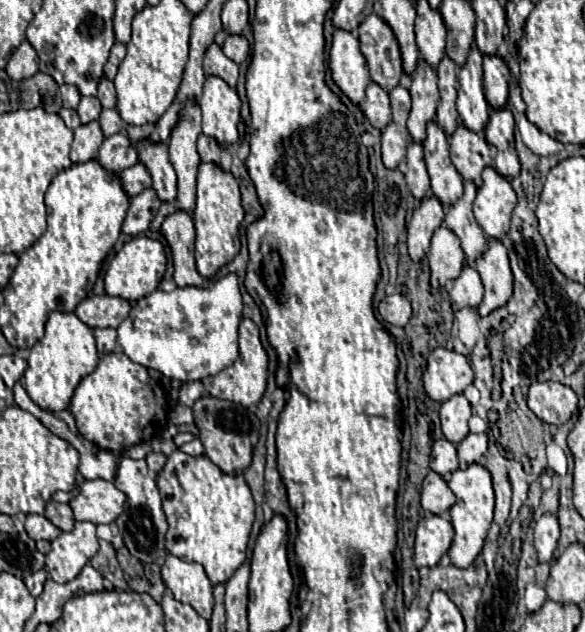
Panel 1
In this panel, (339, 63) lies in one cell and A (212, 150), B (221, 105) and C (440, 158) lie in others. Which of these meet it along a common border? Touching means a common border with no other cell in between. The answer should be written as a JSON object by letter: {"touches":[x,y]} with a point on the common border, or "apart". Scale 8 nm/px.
{"A":"apart","B":"apart","C":"apart"}

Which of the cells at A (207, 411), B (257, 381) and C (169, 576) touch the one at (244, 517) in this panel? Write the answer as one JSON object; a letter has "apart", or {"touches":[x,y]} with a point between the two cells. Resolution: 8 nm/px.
{"A":{"touches":[219,466]},"B":"apart","C":{"touches":[195,562]}}

